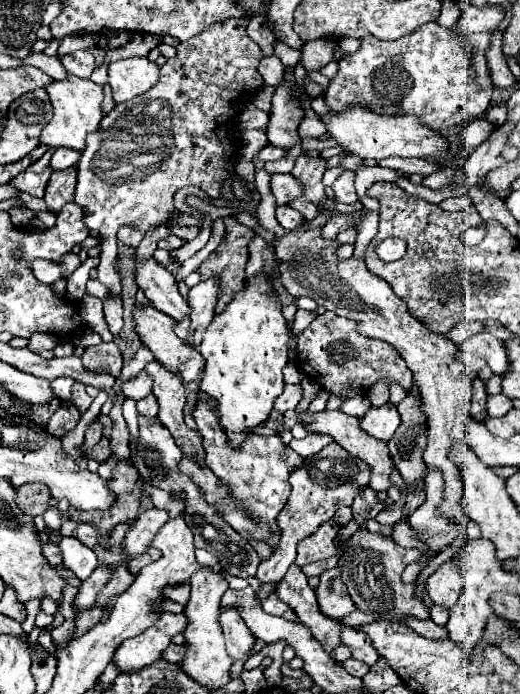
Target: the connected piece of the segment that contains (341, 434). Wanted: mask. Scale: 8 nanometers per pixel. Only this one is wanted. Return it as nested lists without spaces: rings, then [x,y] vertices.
[[[340,409],[338,411],[320,411],[320,413],[306,411],[300,417],[300,421],[308,425],[310,433],[328,433],[328,435],[332,435],[336,439],[336,443],[342,445],[352,457],[364,461],[372,469],[370,487],[374,491],[388,491],[388,487],[394,487],[394,483],[390,481],[390,475],[396,471],[396,465],[392,465],[392,457],[388,457],[388,443],[376,441],[376,437],[364,433],[364,429],[360,429],[360,417],[346,415]]]

